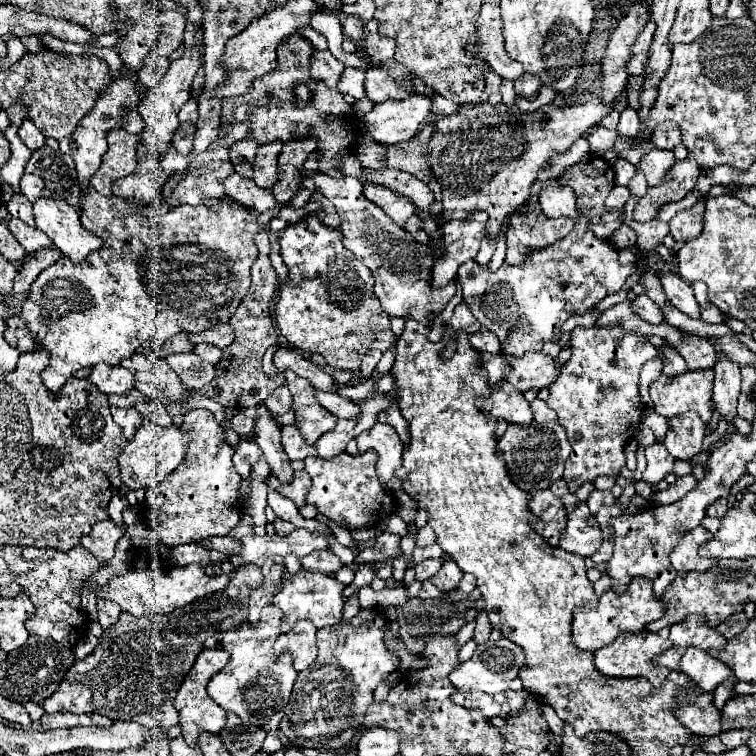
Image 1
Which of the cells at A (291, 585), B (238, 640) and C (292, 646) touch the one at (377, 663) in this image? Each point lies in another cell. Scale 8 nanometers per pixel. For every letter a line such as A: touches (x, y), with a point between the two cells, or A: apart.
A: touches (329, 626)
B: touches (288, 701)
C: touches (316, 652)

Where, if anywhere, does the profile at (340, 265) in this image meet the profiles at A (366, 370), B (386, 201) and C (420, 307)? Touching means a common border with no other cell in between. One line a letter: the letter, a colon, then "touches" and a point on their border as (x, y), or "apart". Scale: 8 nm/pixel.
A: touches (366, 353)
B: apart
C: touches (369, 271)

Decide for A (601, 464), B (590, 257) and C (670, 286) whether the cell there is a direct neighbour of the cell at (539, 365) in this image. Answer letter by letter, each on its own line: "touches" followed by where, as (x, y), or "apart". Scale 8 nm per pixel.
A: touches (557, 377)
B: touches (523, 354)
C: apart

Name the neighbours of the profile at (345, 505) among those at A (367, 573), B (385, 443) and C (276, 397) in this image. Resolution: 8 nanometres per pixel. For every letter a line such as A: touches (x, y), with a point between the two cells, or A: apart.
A: apart
B: touches (377, 474)
C: apart

